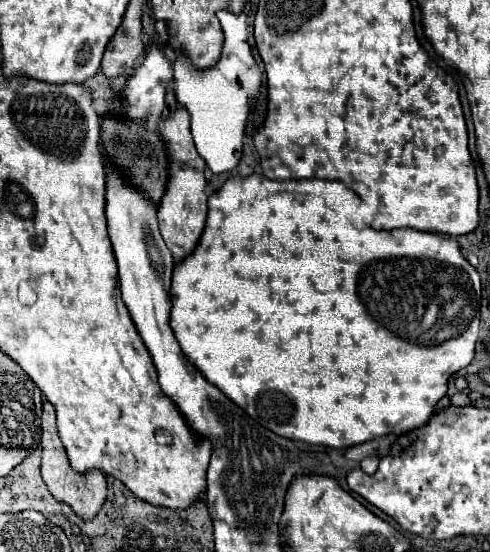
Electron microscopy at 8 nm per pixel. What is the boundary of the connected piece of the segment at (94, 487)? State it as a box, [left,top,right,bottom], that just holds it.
[42,400,106,520]

